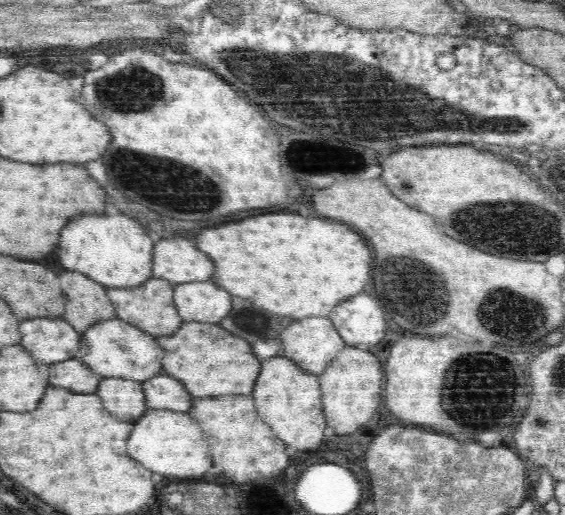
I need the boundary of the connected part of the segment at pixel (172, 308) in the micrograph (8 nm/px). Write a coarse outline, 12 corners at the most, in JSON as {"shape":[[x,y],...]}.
{"shape":[[173,284],[105,287],[118,318],[152,336],[185,322]]}

